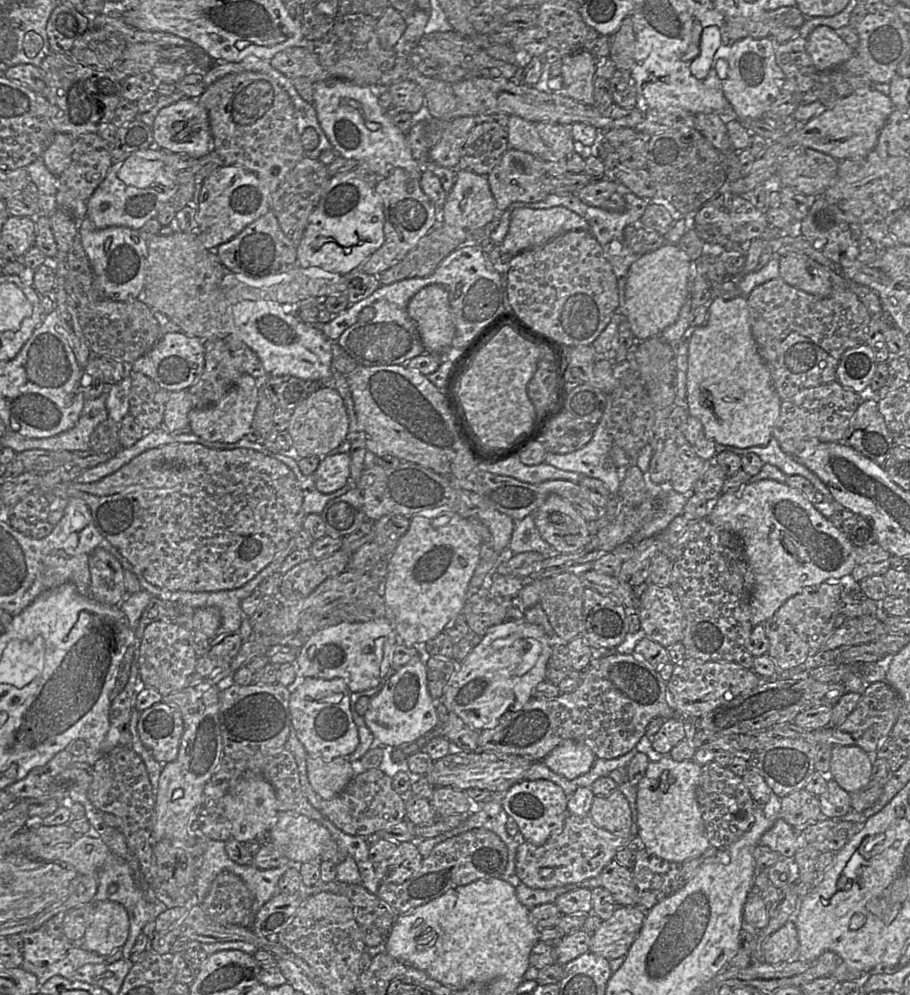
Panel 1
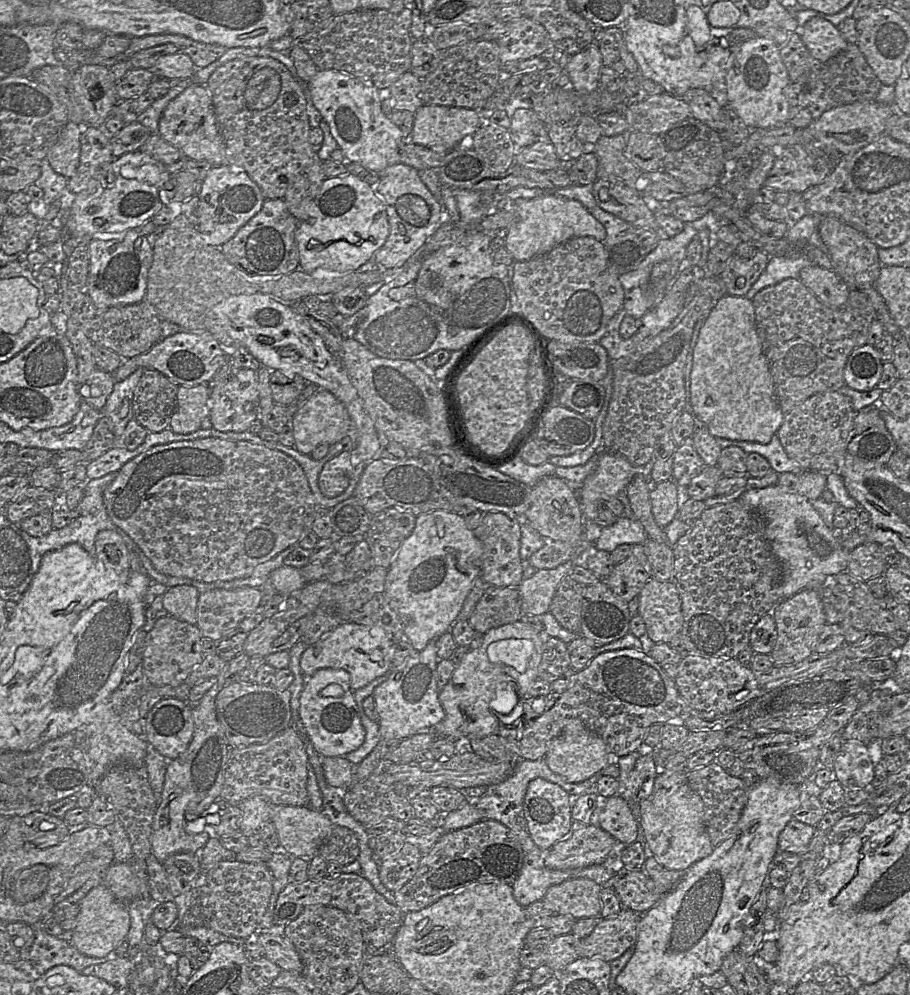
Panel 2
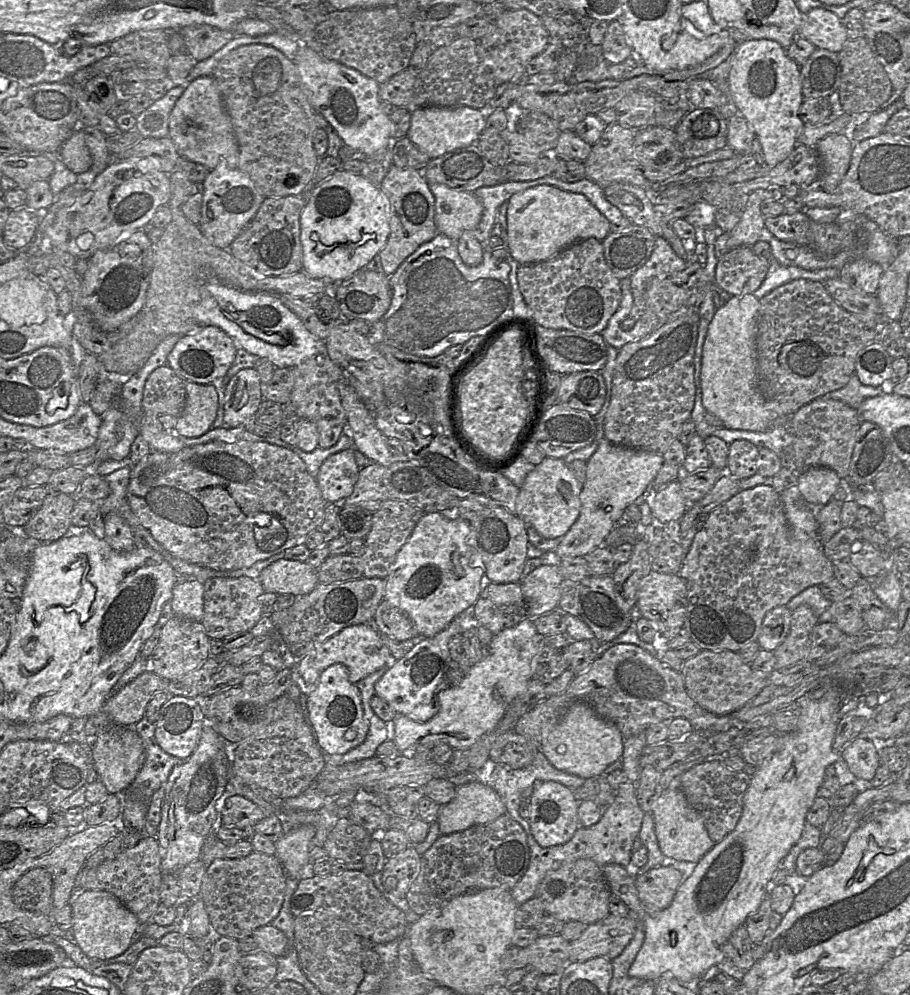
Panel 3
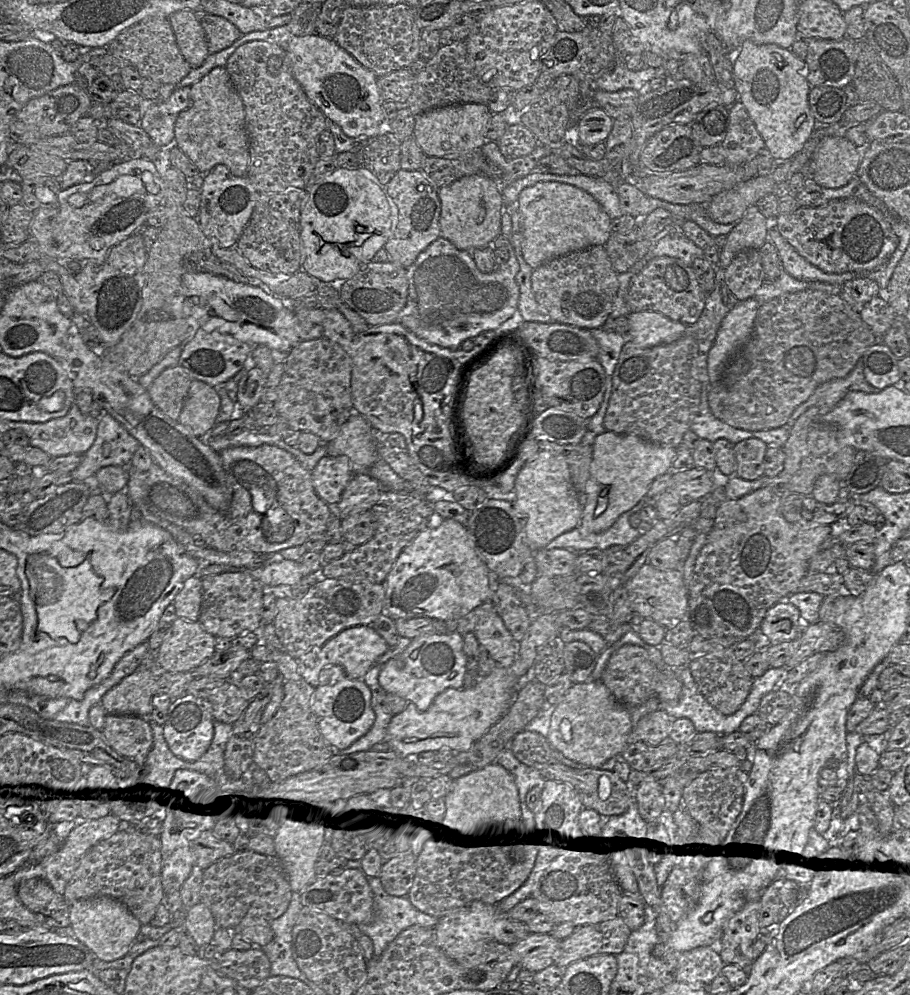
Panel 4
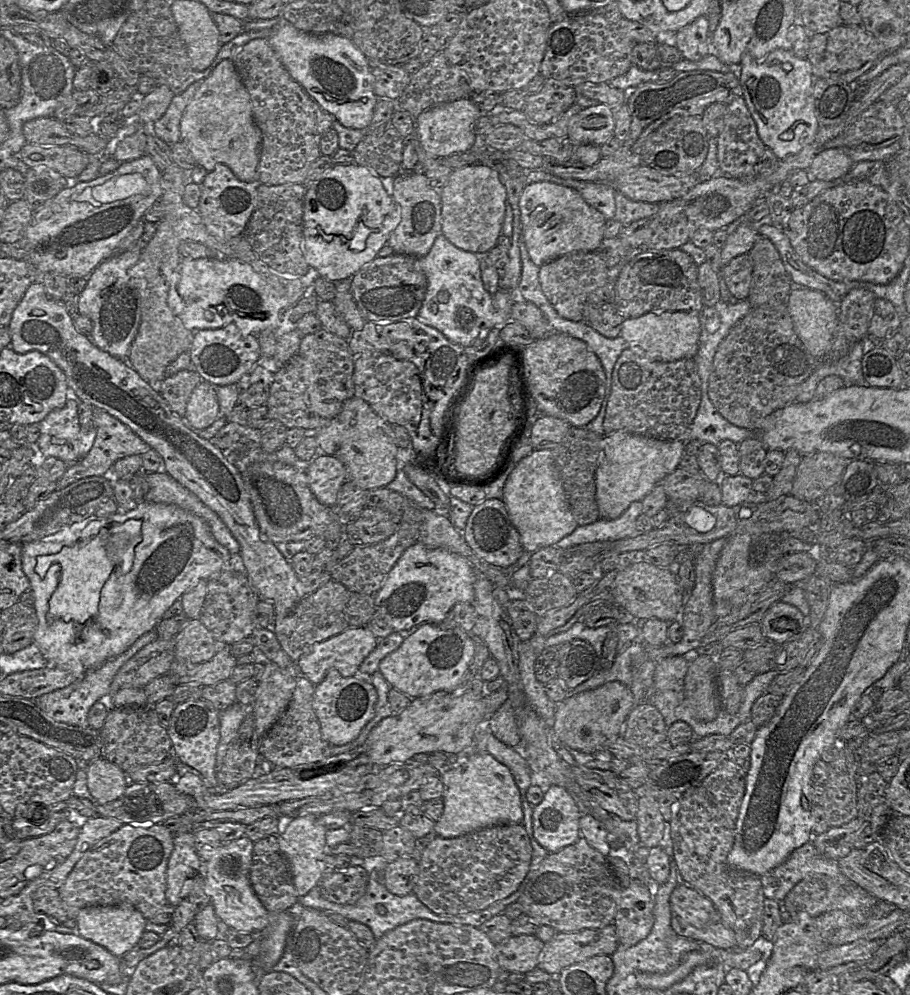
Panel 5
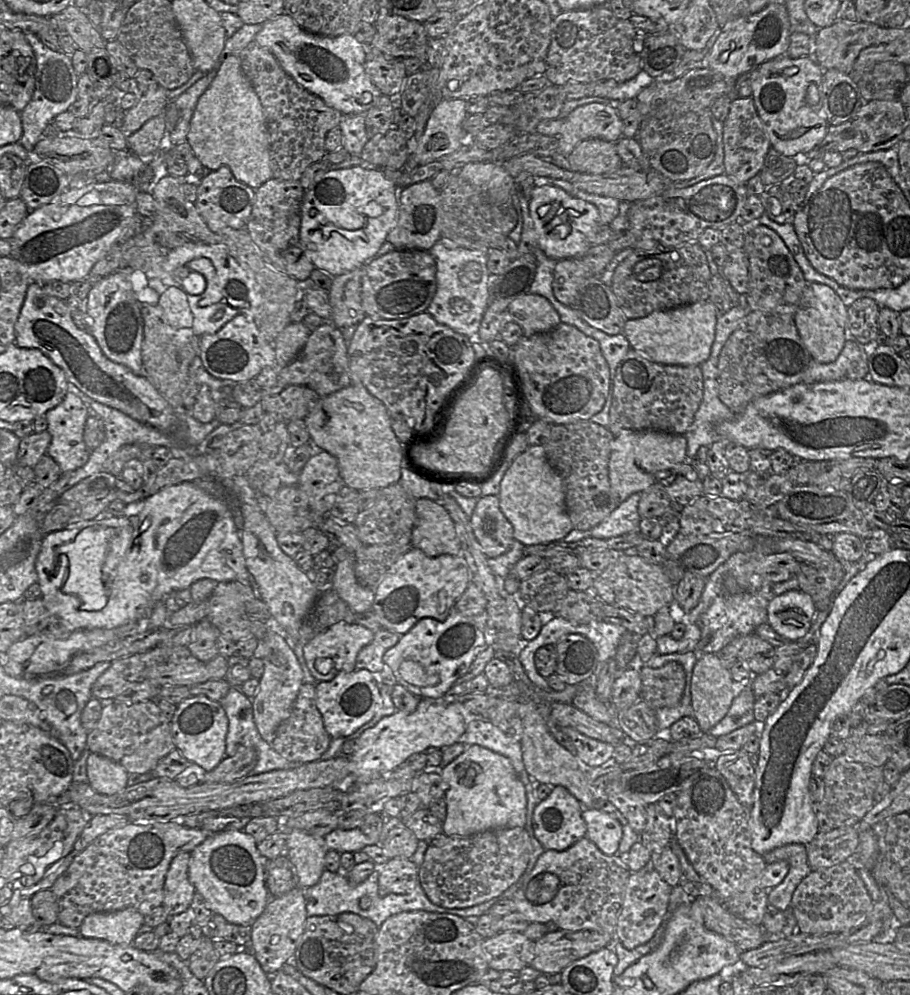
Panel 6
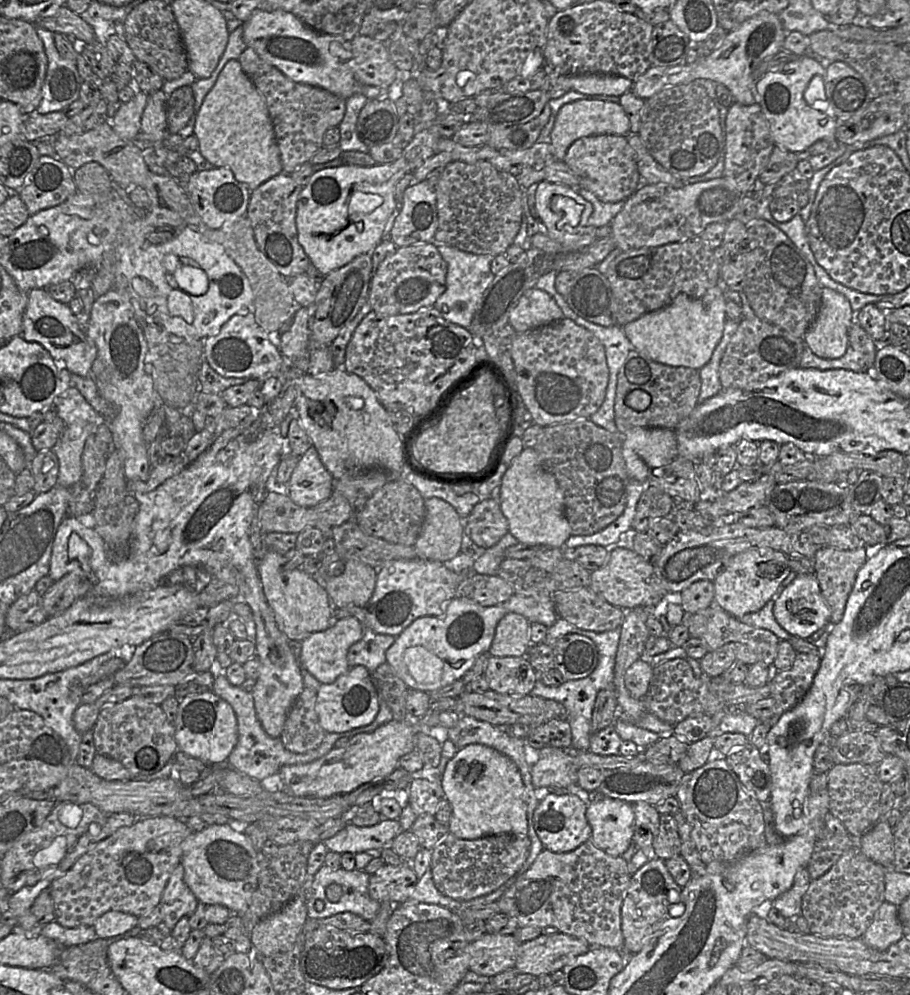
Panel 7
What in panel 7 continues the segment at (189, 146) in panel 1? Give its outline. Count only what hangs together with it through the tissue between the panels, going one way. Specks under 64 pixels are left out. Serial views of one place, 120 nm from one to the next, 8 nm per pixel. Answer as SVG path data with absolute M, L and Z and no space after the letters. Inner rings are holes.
M229 60L196 116L194 135L199 140L198 151L215 167L228 167L237 181L244 183L250 191L263 182L283 172L273 122L264 96L243 71L238 60Z

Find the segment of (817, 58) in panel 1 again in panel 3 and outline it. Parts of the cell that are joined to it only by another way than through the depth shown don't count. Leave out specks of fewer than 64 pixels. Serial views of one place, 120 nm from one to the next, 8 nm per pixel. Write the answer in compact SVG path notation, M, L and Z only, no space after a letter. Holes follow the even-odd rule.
M813 8L804 14L799 32L816 48L837 53L848 40L841 19L823 8Z

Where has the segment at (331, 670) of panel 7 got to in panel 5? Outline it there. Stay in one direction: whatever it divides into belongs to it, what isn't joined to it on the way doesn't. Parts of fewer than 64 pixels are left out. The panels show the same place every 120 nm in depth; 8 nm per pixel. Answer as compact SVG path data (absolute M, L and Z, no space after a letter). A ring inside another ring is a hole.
M352 627L338 635L313 644L298 659L301 674L314 685L318 685L325 678L330 669L336 669L343 677L355 676L364 659L374 650L378 639L366 627Z

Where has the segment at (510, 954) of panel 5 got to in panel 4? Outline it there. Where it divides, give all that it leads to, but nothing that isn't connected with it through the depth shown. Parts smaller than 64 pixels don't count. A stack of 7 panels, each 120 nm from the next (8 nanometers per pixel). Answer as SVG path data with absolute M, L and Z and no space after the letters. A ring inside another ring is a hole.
M529 934L524 940L510 946L516 955L517 965L533 973L554 965L559 941L550 934Z

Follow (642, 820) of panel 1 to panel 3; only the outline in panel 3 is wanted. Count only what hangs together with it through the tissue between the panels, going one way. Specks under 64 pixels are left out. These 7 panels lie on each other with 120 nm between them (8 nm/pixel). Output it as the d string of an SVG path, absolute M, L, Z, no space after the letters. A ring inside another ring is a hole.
M681 788L664 789L653 803L651 815L659 848L667 858L697 863L714 845L702 817L689 805Z

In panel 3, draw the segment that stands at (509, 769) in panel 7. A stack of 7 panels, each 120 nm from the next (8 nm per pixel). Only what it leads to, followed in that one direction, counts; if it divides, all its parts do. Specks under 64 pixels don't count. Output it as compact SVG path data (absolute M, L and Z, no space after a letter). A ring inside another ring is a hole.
M475 781L456 788L454 798L441 806L437 823L441 835L448 835L490 823L505 814L506 806L499 794Z

